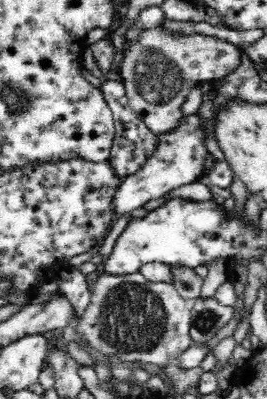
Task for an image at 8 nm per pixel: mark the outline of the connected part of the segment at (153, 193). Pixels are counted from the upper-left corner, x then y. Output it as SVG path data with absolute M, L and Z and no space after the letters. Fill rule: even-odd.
M195 113L184 117L175 132L157 137L159 144L155 154L135 174L121 179L115 189L109 205L114 220L123 218L125 214L131 214L137 208L143 208L155 198L162 198L167 192L179 188L182 184L189 184L201 178L202 158L209 152L201 142L207 137L200 129L199 117Z

